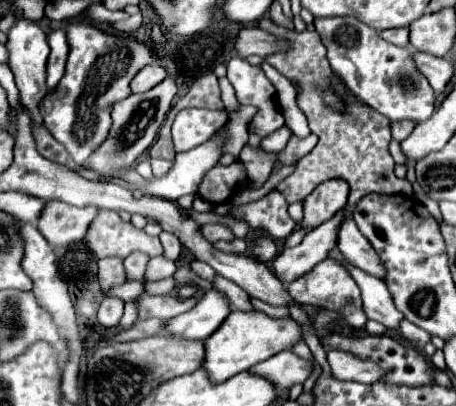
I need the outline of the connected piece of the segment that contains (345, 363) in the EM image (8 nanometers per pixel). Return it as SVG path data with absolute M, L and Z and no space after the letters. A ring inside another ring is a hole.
M329 351L327 361L331 367L331 375L339 381L357 381L357 383L373 383L379 379L381 369L373 361L361 361L343 351Z

